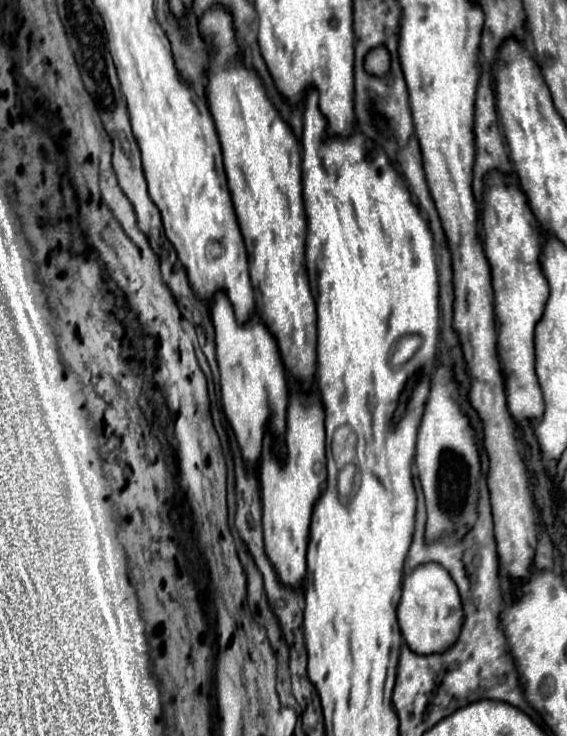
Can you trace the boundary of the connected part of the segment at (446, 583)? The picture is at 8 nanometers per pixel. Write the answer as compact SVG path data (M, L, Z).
M439 563L419 565L403 577L397 621L405 643L415 653L441 653L441 649L457 637L457 629L461 629L461 597L455 581Z

